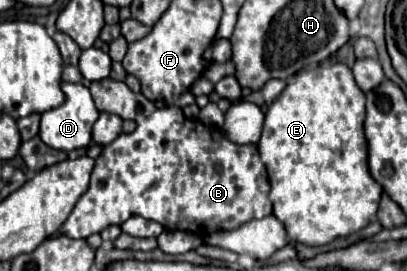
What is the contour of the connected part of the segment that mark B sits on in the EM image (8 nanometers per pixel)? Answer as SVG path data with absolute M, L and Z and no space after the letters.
M161 107L139 123L133 133L121 133L113 143L103 147L95 161L89 189L81 195L57 235L65 233L71 239L87 239L109 225L121 225L125 219L141 215L161 223L165 229L181 229L203 237L203 233L231 231L249 219L261 219L271 213L269 179L259 159L257 145L231 143L219 129L211 129L197 119L187 119L181 107Z

